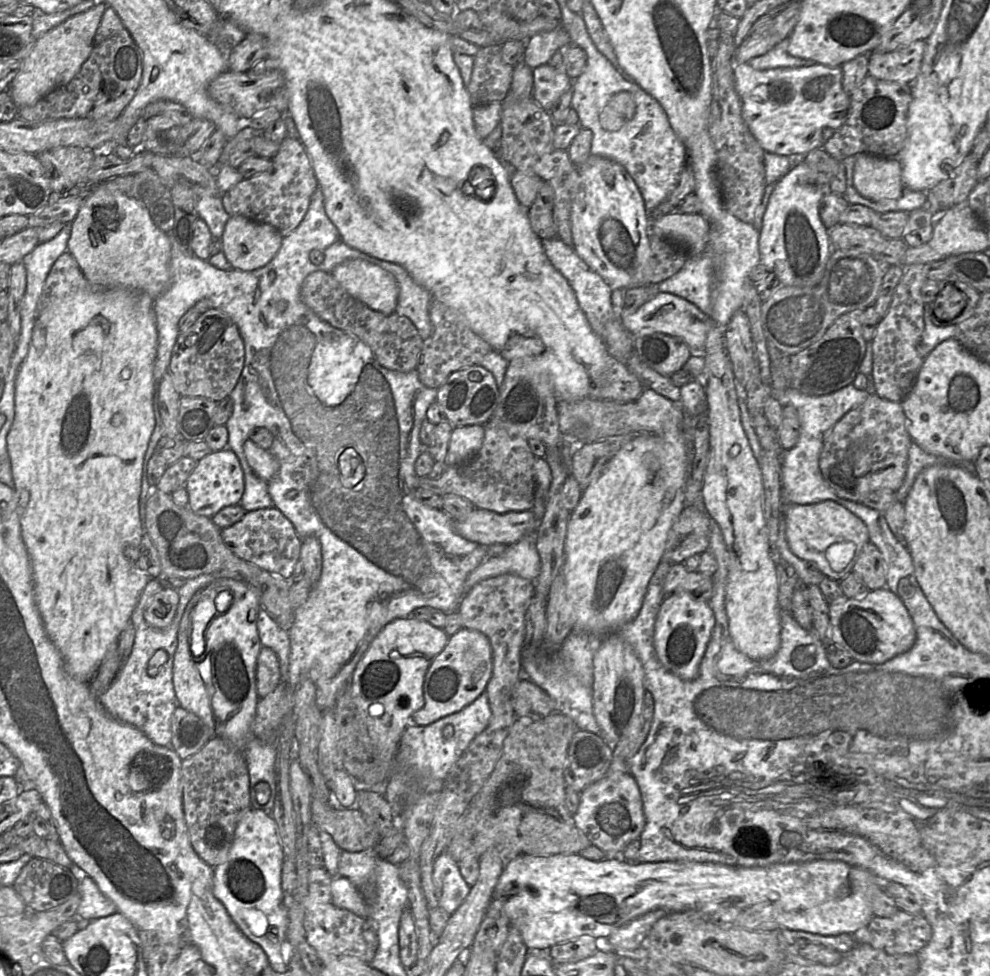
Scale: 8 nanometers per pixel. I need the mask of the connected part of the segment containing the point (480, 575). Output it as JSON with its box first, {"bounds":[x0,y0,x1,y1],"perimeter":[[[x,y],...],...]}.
{"bounds":[465,534,540,593],"perimeter":[[[528,534],[507,546],[501,554],[488,556],[465,581],[465,593],[480,581],[503,574],[515,574],[534,581],[540,572],[535,534]]]}

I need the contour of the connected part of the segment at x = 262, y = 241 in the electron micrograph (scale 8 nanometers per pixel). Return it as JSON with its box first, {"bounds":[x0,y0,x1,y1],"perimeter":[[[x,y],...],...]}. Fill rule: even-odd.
{"bounds":[221,215,283,271],"perimeter":[[[233,215],[225,225],[221,241],[222,252],[233,269],[252,271],[274,258],[283,235],[269,224]]]}

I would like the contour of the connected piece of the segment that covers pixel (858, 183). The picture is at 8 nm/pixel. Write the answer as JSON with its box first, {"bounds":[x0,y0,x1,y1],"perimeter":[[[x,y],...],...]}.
{"bounds":[851,153,904,201],"perimeter":[[[859,153],[855,155],[851,155],[851,156],[856,156],[857,158],[855,166],[854,166],[854,171],[853,171],[853,185],[861,196],[872,201],[880,201],[880,200],[885,200],[885,199],[898,199],[902,195],[904,185],[902,182],[902,175],[901,175],[901,163],[898,157],[879,157],[879,156],[875,156],[875,155],[871,155],[867,153]]]}

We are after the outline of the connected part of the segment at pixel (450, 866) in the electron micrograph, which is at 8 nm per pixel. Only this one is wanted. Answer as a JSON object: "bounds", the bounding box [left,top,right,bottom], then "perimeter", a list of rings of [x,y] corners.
{"bounds":[432,851,471,915],"perimeter":[[[447,851],[434,861],[432,881],[440,906],[449,915],[459,908],[471,889],[460,873],[458,861]]]}

